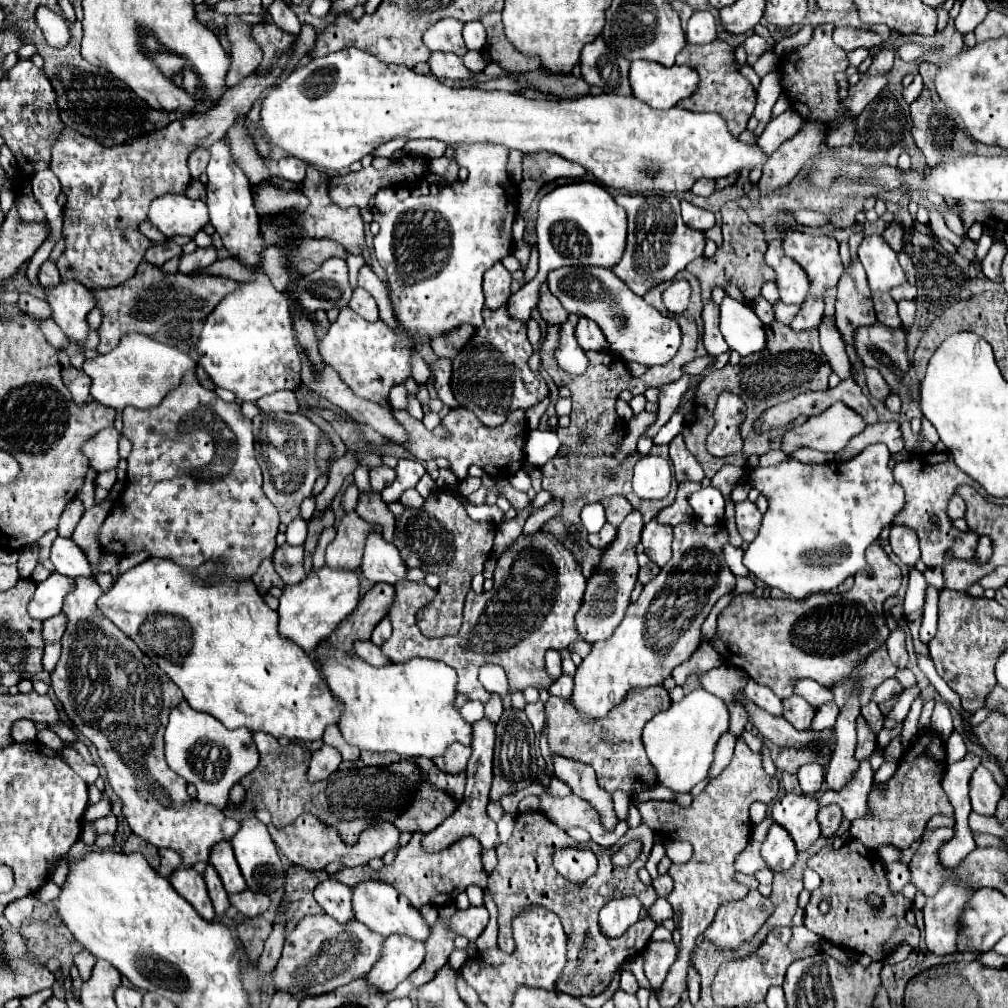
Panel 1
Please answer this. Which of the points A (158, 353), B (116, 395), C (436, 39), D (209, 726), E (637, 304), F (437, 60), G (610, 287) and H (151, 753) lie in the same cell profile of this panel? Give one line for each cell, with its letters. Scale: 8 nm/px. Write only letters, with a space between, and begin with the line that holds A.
A B
C
D
E G
F
H

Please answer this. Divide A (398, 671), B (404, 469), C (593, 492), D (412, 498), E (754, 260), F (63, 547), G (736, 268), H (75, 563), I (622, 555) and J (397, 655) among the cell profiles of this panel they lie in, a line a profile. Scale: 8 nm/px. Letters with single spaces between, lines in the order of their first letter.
A
B
C
D
E G
F H
I
J

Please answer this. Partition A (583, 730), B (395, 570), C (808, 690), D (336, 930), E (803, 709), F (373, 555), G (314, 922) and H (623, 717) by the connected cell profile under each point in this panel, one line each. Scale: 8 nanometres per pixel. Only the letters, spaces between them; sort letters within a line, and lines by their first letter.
A H
B F
C
D G
E

